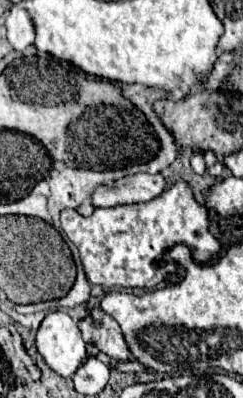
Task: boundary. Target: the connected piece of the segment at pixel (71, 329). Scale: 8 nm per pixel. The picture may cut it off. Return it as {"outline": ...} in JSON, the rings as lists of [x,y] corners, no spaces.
{"outline":[[[65,312],[45,316],[37,330],[37,352],[59,376],[73,376],[87,354],[77,322]]]}

